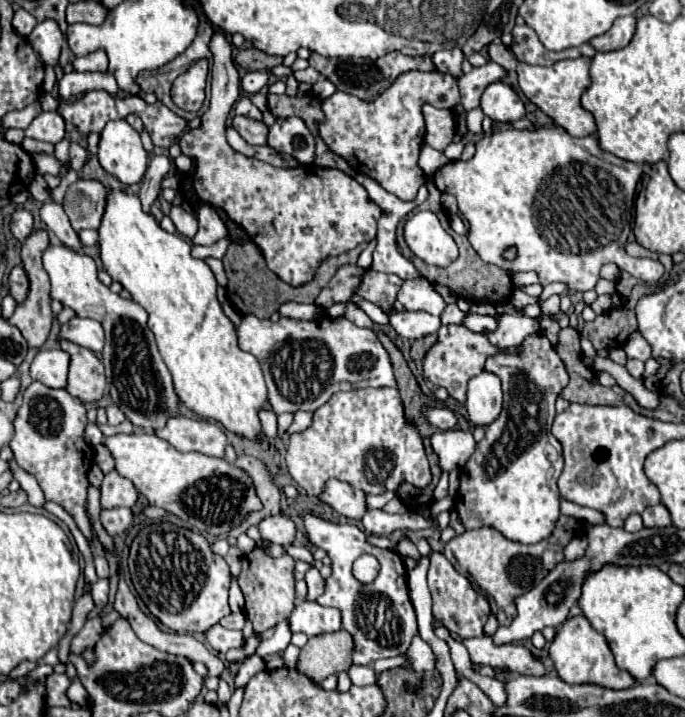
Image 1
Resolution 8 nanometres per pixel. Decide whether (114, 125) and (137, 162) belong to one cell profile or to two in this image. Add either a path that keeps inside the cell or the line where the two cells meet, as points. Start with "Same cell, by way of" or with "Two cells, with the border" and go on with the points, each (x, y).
Same cell, by way of (113, 150)

